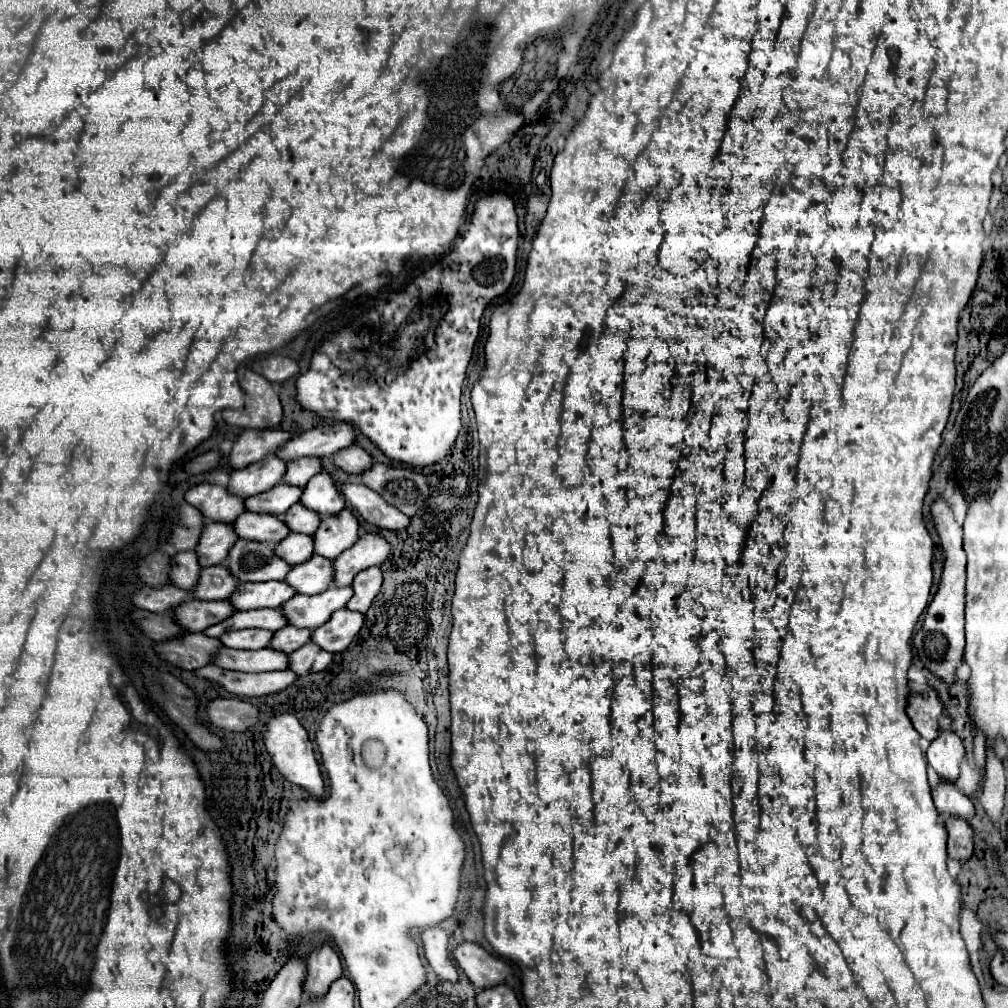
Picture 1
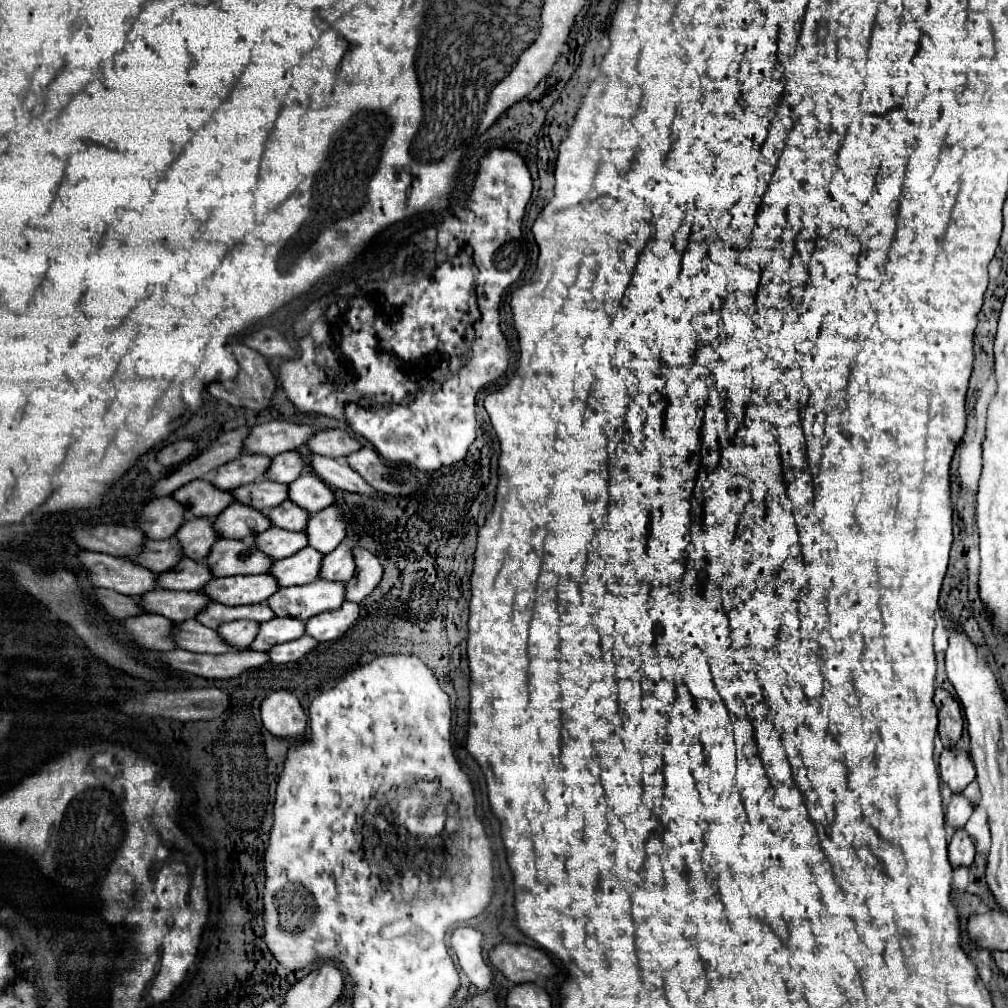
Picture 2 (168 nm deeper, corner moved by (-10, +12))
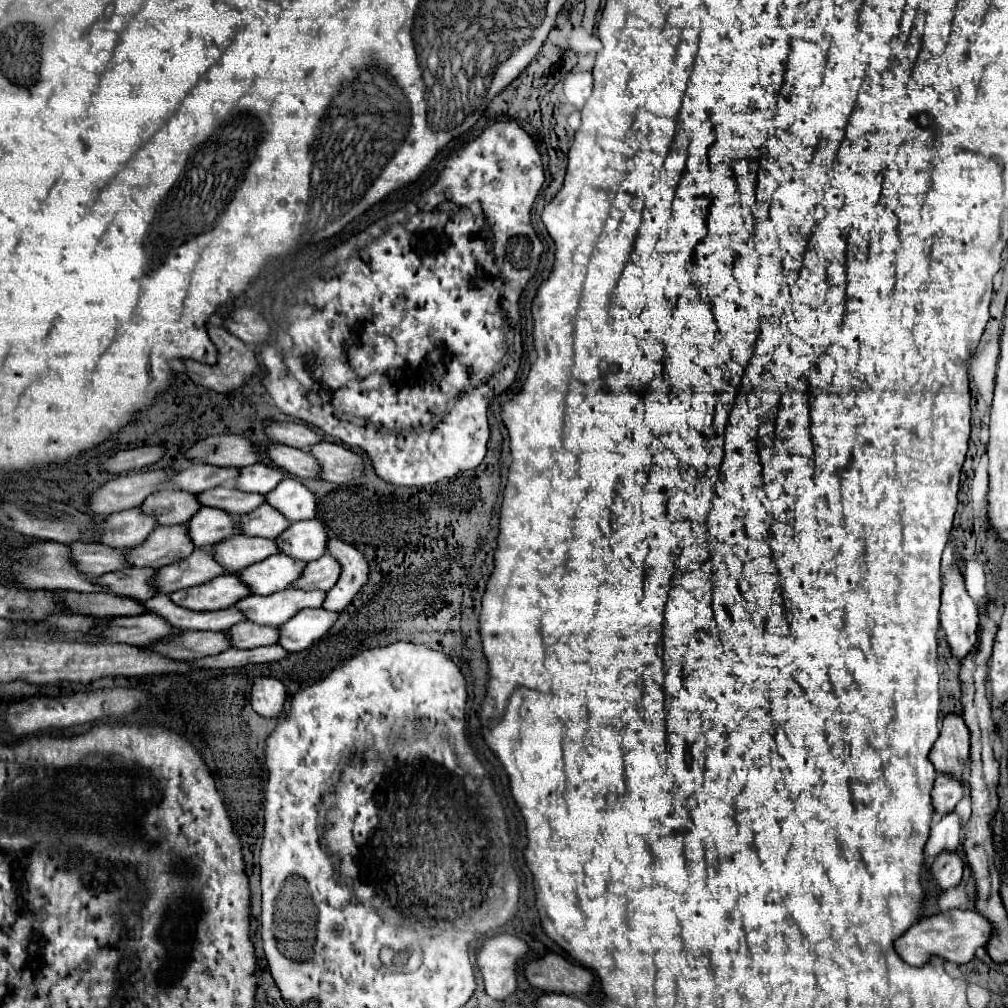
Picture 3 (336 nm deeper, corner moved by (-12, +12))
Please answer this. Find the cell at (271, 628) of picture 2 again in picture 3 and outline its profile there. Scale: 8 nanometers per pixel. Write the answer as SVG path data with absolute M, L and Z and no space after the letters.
M238 622L228 630L232 634L232 642L236 648L256 648L256 646L270 646L280 640L280 630L274 626L262 626L256 622Z

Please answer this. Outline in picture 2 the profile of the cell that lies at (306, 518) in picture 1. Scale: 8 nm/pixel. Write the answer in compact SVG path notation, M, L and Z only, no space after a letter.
M286 500L286 502L282 502L282 506L276 506L274 510L268 510L266 518L276 528L290 530L290 532L302 532L306 528L306 522L308 522L308 512L298 508L290 500Z

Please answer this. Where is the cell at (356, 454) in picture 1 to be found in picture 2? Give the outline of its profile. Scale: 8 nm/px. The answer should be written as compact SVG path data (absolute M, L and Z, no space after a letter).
M346 430L316 432L306 440L306 446L314 454L322 454L322 456L330 456L330 458L342 458L344 454L348 456L350 452L360 448L358 440L352 434L348 434Z

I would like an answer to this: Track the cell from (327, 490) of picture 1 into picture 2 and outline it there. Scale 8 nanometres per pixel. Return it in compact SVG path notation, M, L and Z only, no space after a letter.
M306 472L288 484L288 500L308 514L316 514L334 502L334 494L324 482L320 482L320 478Z

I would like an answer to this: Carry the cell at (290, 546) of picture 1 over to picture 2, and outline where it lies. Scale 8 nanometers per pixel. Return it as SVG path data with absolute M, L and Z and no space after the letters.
M268 528L266 532L256 536L256 546L258 546L258 550L262 550L262 554L266 554L274 560L282 560L282 558L296 554L304 546L308 546L308 538L304 532Z

